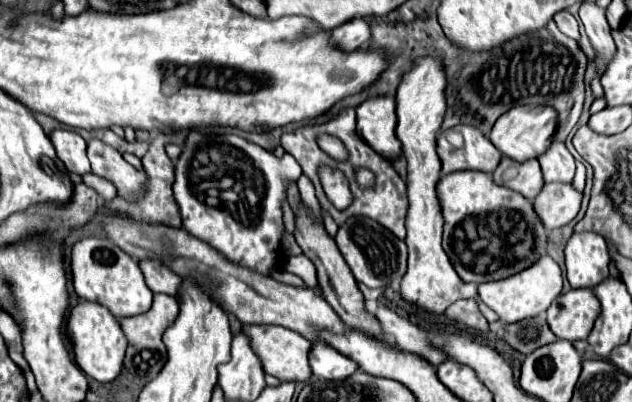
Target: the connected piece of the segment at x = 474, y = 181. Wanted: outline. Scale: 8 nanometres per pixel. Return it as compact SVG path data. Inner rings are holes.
M455 171L439 181L445 213L445 253L467 283L487 283L511 277L545 255L547 233L533 203L521 193L497 185L491 173Z

